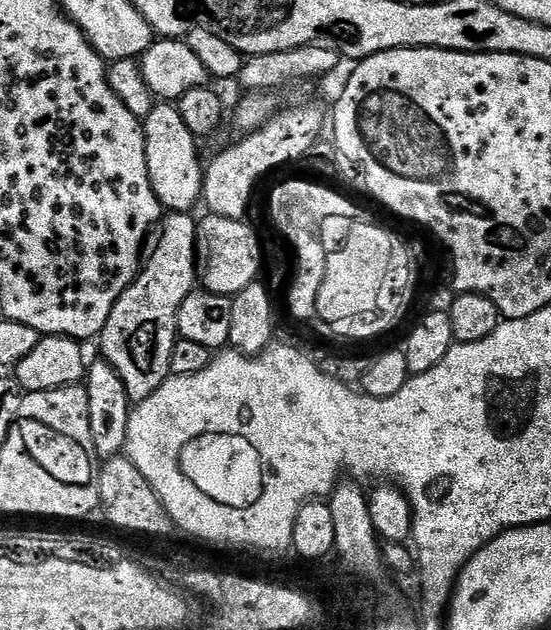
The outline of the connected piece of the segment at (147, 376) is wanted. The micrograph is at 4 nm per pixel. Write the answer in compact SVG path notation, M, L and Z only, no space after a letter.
M170 212L163 217L154 251L149 251L138 277L116 300L116 308L112 308L112 316L102 329L101 357L120 372L131 403L152 396L171 377L172 348L180 337L178 309L199 281L197 226L193 213Z

